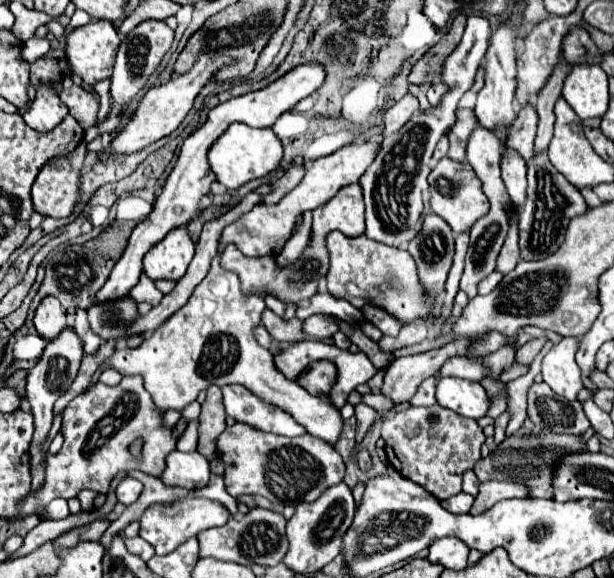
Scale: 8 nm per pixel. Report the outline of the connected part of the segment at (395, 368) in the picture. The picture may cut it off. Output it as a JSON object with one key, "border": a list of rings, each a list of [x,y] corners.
{"border":[[[490,334],[486,336],[484,340],[480,342],[470,342],[470,340],[456,340],[452,344],[446,344],[444,348],[438,348],[438,350],[430,350],[430,352],[424,352],[424,354],[414,354],[414,356],[402,356],[402,358],[394,358],[394,362],[386,368],[386,376],[384,376],[384,382],[382,382],[382,388],[380,392],[390,398],[394,402],[394,406],[400,406],[404,402],[408,402],[416,388],[422,384],[422,380],[426,380],[428,376],[436,374],[440,370],[440,366],[450,358],[450,356],[468,356],[468,354],[484,354],[484,352],[492,352],[496,348],[500,348],[500,344],[504,344],[504,336],[500,334]]]}

